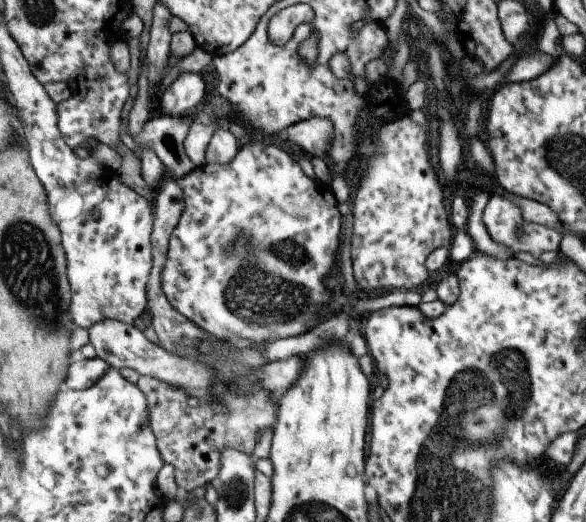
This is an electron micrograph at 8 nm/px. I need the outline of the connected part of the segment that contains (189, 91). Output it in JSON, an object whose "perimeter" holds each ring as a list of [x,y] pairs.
{"perimeter":[[[181,73],[166,90],[160,92],[160,111],[178,117],[191,115],[208,99],[206,94],[207,86],[201,73]]]}

